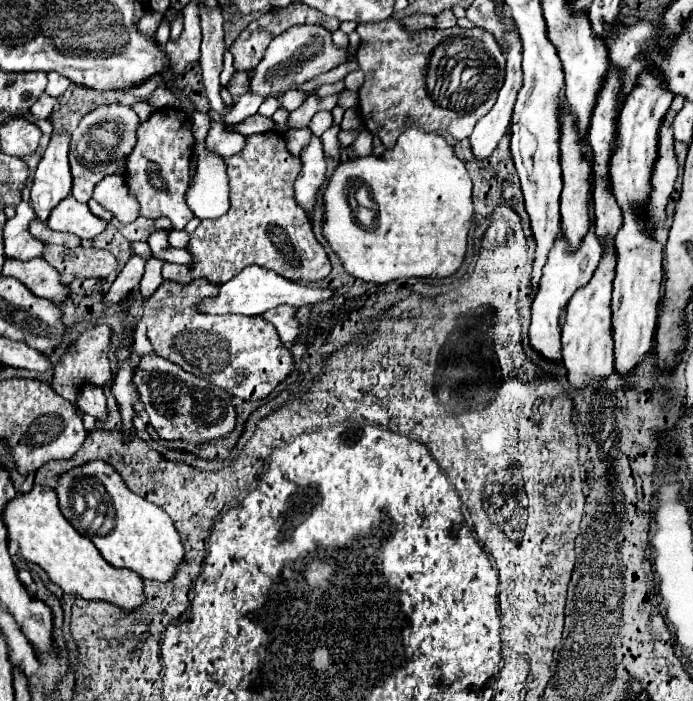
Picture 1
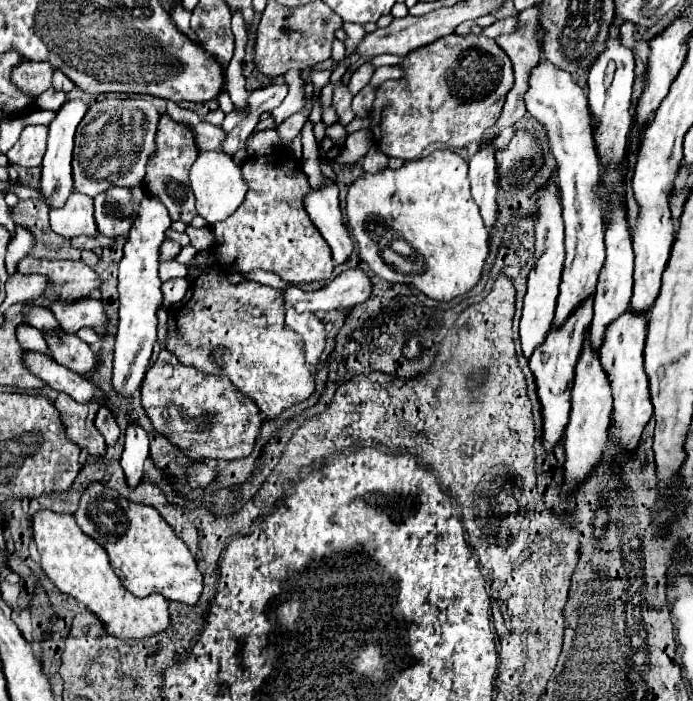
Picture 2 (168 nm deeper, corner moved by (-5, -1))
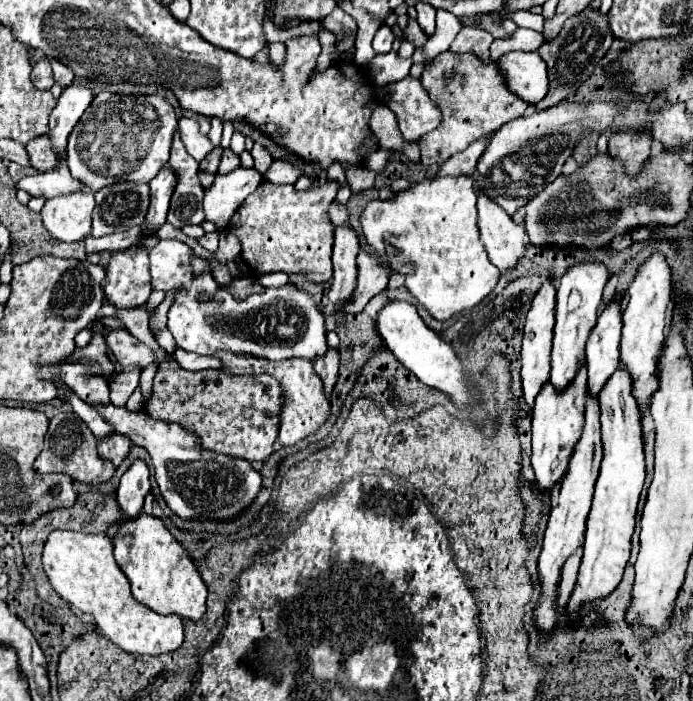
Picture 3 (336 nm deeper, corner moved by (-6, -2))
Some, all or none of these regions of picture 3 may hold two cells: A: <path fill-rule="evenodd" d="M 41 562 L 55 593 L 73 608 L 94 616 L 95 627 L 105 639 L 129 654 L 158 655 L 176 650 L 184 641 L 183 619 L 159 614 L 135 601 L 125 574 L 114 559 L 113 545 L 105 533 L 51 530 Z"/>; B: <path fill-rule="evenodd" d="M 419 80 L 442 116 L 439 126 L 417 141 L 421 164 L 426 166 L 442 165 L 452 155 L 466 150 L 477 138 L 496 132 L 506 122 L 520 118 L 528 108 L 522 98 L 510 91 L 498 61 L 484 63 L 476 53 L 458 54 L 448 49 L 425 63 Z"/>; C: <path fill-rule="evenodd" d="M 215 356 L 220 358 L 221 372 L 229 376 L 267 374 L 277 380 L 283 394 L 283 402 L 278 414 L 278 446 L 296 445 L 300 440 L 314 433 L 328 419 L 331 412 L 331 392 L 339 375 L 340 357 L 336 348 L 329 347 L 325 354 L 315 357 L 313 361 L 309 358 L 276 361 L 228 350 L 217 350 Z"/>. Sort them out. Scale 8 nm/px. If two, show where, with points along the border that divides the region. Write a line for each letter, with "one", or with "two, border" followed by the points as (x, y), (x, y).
A: one
B: one
C: two, border (313, 361), (313, 370), (321, 380), (323, 391), (329, 400)

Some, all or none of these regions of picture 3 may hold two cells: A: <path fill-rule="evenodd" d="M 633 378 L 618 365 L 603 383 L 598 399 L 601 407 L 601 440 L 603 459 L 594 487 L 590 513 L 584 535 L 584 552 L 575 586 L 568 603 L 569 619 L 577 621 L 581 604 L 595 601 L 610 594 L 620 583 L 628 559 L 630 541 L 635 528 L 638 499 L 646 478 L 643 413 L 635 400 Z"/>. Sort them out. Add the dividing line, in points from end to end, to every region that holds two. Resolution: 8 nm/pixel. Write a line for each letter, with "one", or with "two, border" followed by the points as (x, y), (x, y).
A: one

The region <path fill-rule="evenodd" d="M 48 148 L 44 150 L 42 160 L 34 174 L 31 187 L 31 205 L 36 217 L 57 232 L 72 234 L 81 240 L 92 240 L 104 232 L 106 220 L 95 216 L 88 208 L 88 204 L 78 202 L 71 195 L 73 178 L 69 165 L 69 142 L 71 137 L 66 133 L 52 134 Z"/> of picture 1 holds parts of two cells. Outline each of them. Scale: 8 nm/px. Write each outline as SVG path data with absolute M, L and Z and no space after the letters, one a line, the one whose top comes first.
M66 133L52 134L51 137L31 185L32 208L36 217L45 223L52 209L71 195L73 183L68 156L71 137Z
M69 195L52 209L45 224L51 230L72 234L81 240L92 240L104 232L107 223L88 208L88 204Z

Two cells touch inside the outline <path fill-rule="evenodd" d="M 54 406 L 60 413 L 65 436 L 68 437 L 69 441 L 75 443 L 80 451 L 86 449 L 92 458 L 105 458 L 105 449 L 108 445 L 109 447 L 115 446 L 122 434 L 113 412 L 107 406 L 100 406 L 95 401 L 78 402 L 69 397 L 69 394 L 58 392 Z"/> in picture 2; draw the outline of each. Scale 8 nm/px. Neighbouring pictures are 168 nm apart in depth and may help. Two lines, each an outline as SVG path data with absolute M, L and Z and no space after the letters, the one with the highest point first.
M58 392L54 406L60 413L69 441L75 443L80 451L86 449L92 458L105 458L108 445L94 424L100 405L95 401L78 402L69 394Z
M100 406L95 416L95 428L101 433L106 444L115 446L121 436L120 427L116 422L113 412L107 406Z

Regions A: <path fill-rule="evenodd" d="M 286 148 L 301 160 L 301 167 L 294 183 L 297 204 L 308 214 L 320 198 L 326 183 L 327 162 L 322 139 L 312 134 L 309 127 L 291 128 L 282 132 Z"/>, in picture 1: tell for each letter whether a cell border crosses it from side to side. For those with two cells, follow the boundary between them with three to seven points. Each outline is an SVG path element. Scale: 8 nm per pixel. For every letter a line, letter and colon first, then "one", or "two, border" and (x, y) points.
A: two, border (311, 133), (306, 145), (299, 157)

